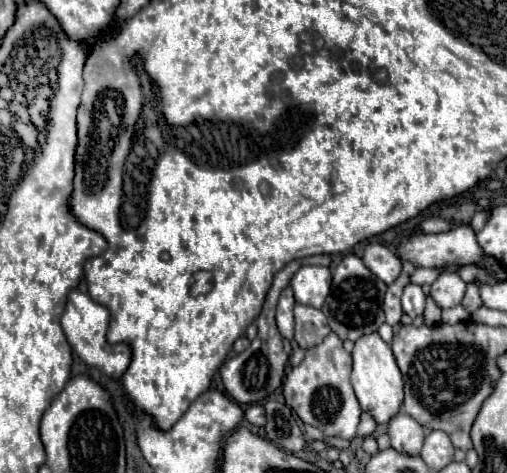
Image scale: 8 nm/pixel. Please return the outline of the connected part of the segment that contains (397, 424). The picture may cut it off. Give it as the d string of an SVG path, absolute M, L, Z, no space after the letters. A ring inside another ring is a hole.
M397 414L389 422L389 438L391 438L391 446L397 452L407 456L419 456L423 440L425 440L425 430L411 416Z

